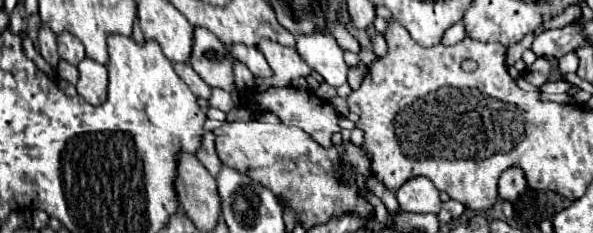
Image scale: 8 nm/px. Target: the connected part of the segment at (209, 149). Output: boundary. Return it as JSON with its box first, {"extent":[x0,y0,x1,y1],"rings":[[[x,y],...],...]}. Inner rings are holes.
{"extent":[196,132,222,176],"rings":[[[206,132],[206,134],[204,134],[204,142],[202,142],[202,148],[198,150],[196,158],[206,166],[206,170],[208,170],[212,176],[218,176],[218,174],[220,174],[222,162],[220,162],[220,158],[218,158],[216,150],[214,150],[214,134],[212,134],[212,132]]]}

